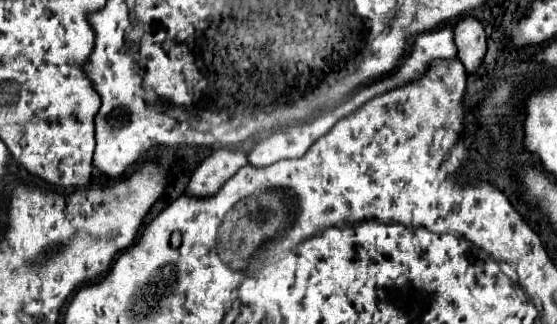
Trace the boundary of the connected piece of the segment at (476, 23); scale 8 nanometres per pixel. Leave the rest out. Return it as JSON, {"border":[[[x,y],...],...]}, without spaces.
{"border":[[[464,16],[454,26],[454,42],[458,46],[458,58],[466,66],[466,72],[474,72],[486,54],[486,32],[478,18]]]}

